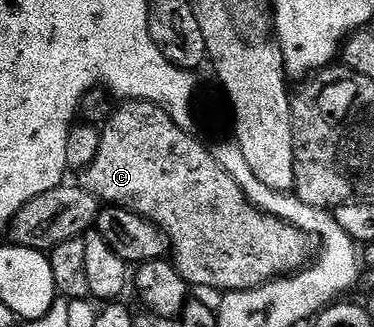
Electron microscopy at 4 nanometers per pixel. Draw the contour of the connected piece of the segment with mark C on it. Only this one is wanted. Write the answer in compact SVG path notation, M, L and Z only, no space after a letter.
M127 101L122 105L116 106L110 117L108 117L107 122L102 125L99 137L101 139L101 149L97 149L97 157L93 157L93 165L86 167L78 176L78 186L84 187L94 199L99 200L100 204L125 207L129 211L136 211L138 215L143 215L148 221L159 226L160 231L163 232L166 246L169 248L170 262L174 264L180 277L192 288L212 287L213 290L219 291L218 293L244 291L245 289L253 289L254 287L270 283L276 277L294 275L296 271L302 271L311 262L313 258L313 243L309 236L299 230L299 228L295 228L293 224L289 224L276 216L267 215L252 205L233 177L217 162L214 154L210 150L206 151L194 139L196 136L192 132L178 127L171 119L171 115L160 104Z

